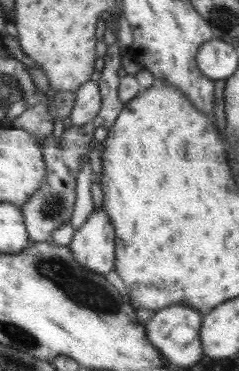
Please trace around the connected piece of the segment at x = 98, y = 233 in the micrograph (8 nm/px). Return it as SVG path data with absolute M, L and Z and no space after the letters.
M101 207L75 230L68 246L85 269L106 277L115 264L115 235L110 215Z

